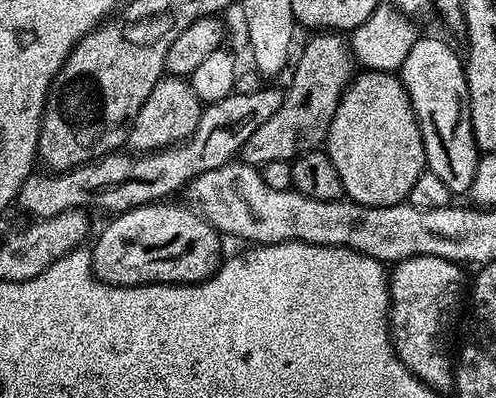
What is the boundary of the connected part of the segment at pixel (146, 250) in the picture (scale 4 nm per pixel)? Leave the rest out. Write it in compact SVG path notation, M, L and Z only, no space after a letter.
M161 200L146 206L135 206L133 210L126 210L123 214L117 214L111 219L112 223L101 232L96 238L96 246L91 247L92 252L92 271L96 277L103 280L111 286L150 286L154 282L163 282L165 284L191 284L193 282L205 282L220 269L222 253L220 254L221 235L201 216L201 214L187 205L175 206L175 201Z

